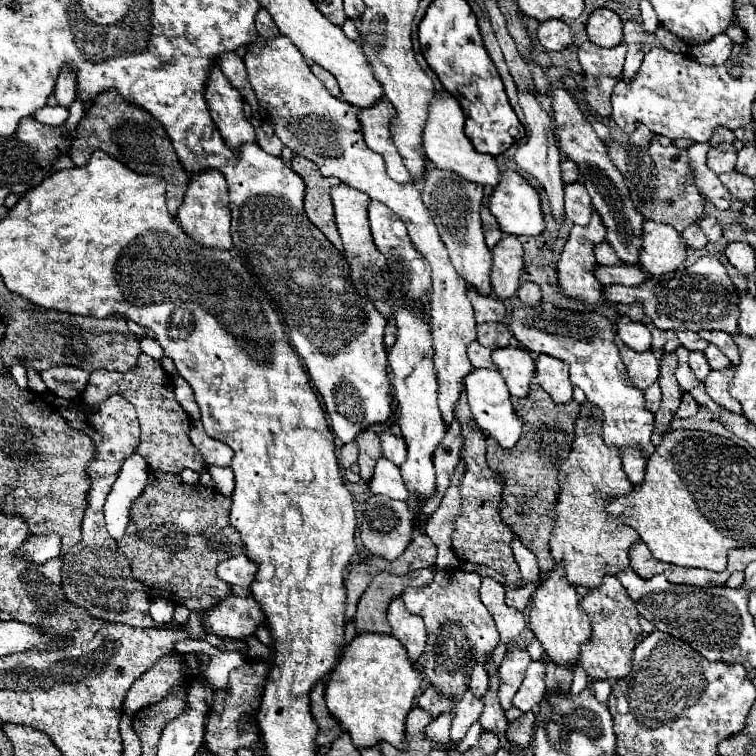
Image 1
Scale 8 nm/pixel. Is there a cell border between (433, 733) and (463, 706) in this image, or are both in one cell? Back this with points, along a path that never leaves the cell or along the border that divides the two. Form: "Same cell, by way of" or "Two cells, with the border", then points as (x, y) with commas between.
Two cells, with the border (450, 711), (453, 713), (449, 732), (451, 743)

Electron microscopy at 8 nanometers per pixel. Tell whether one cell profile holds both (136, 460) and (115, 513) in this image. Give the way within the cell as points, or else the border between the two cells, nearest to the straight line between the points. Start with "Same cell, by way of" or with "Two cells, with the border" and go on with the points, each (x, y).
Same cell, by way of (126, 487)

